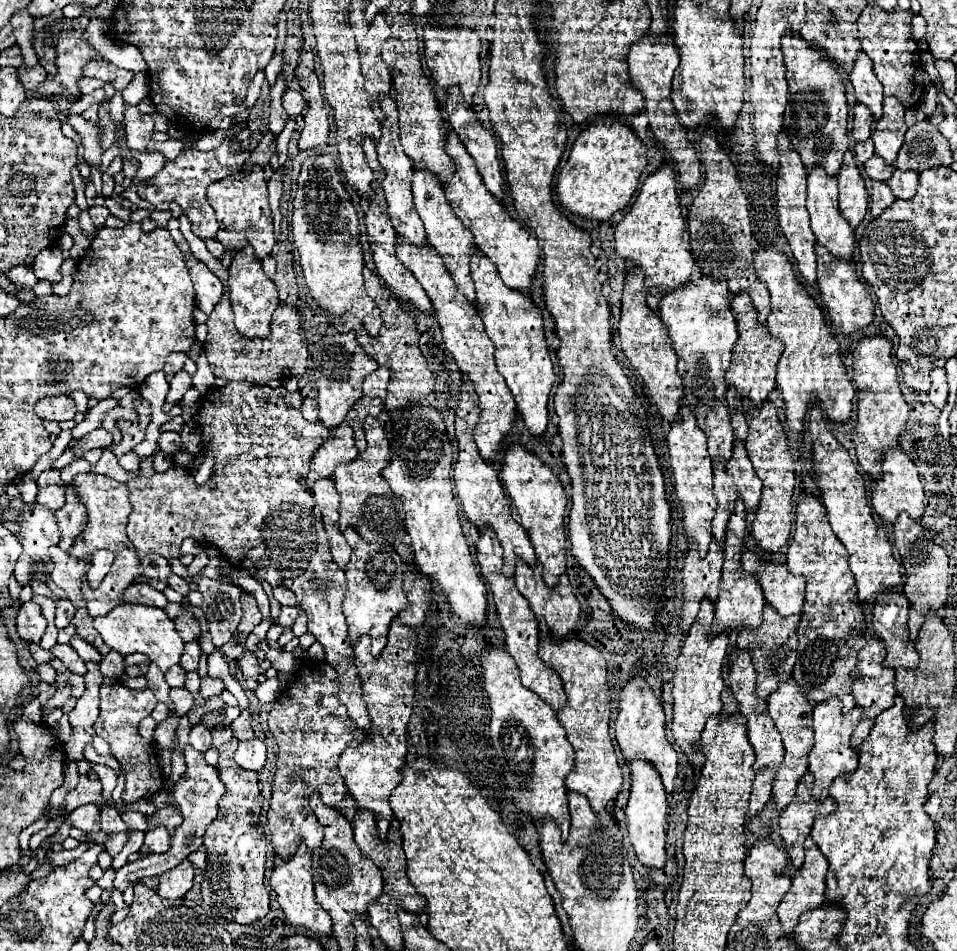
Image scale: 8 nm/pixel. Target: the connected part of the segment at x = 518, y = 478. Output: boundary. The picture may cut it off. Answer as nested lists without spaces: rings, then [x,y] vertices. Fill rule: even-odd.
[[[509,446],[501,460],[499,480],[505,494],[511,500],[513,518],[527,530],[537,560],[543,564],[543,580],[549,586],[555,586],[559,576],[565,572],[565,528],[563,528],[565,516],[563,514],[565,514],[567,498],[559,478],[541,458],[531,454],[527,448]]]

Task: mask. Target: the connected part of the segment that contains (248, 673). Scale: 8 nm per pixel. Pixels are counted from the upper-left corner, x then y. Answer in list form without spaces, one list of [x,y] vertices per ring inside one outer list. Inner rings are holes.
[[[245,650],[243,656],[237,660],[237,664],[245,676],[247,688],[255,690],[257,688],[257,676],[259,676],[259,660],[255,658],[255,654],[251,650]]]

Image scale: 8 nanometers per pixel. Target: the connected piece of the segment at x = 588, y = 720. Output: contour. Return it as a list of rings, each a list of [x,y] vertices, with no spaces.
[[[547,636],[539,644],[539,656],[553,666],[561,676],[563,688],[567,694],[565,706],[557,712],[561,726],[567,732],[567,738],[575,750],[573,770],[565,778],[567,790],[575,790],[589,798],[595,812],[603,810],[609,800],[617,798],[623,786],[623,774],[615,756],[615,748],[609,738],[609,718],[611,718],[611,694],[607,686],[605,658],[603,654],[587,644],[585,640],[553,640]]]

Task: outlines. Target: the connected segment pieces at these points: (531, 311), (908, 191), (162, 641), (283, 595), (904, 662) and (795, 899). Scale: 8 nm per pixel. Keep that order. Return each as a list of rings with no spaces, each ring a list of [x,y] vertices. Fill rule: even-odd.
[[[471,260],[471,278],[477,292],[477,312],[485,324],[489,338],[495,342],[497,370],[505,378],[527,428],[531,430],[531,434],[541,436],[547,428],[547,400],[555,380],[553,362],[549,358],[543,336],[541,312],[527,294],[511,290],[503,284],[491,260]]]
[[[895,170],[893,176],[887,180],[887,186],[893,190],[895,198],[901,198],[901,200],[911,200],[917,192],[917,184],[919,184],[917,174],[903,172],[903,170]]]
[[[121,604],[119,608],[113,608],[107,616],[95,618],[95,630],[101,634],[103,642],[109,648],[117,650],[121,656],[135,654],[135,652],[145,654],[163,672],[179,664],[179,658],[183,654],[183,640],[175,632],[173,620],[161,608],[141,606],[141,604]]]
[[[273,588],[273,598],[281,604],[281,606],[297,606],[297,600],[293,596],[293,592],[289,588]]]
[[[881,592],[881,596],[877,596],[875,600],[873,630],[887,646],[887,656],[883,664],[889,668],[917,668],[919,664],[919,654],[907,630],[907,612],[909,612],[909,600],[905,598],[903,592]]]
[[[807,836],[805,862],[795,872],[793,884],[777,908],[777,916],[783,924],[785,934],[793,932],[793,928],[799,922],[801,912],[813,910],[813,908],[821,906],[821,902],[825,900],[827,866],[829,866],[829,862],[825,860],[823,852],[817,850],[817,844],[813,842],[813,838]]]

